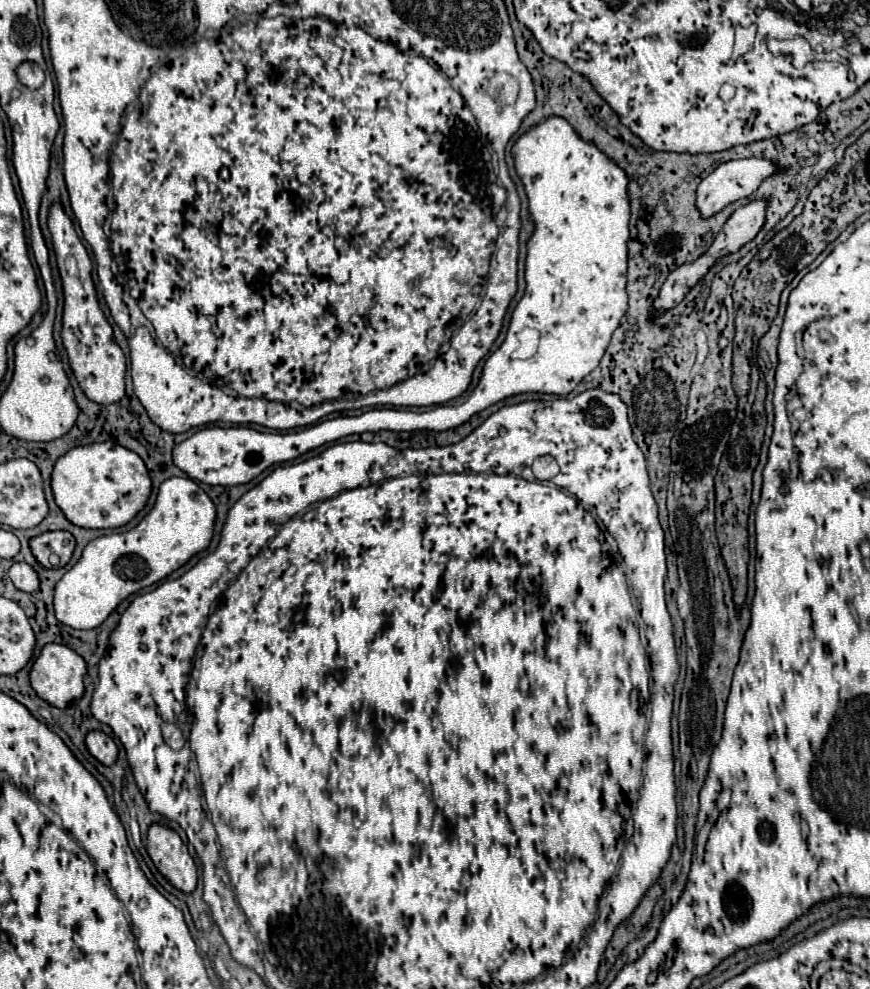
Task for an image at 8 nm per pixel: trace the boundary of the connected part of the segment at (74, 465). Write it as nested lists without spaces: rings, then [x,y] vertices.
[[[112,441],[70,449],[56,461],[50,485],[64,517],[84,529],[116,529],[126,525],[146,505],[152,491],[142,459]]]

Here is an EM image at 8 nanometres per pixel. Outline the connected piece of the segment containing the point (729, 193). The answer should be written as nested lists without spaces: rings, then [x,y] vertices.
[[[750,157],[750,159],[738,159],[738,161],[726,161],[722,165],[718,165],[706,179],[702,179],[702,183],[698,185],[698,191],[696,191],[696,209],[702,213],[702,217],[712,217],[714,213],[722,211],[726,205],[742,199],[742,197],[748,197],[752,195],[760,183],[774,175],[778,171],[778,167],[772,163],[772,161],[766,161],[766,159],[756,159],[756,157]]]

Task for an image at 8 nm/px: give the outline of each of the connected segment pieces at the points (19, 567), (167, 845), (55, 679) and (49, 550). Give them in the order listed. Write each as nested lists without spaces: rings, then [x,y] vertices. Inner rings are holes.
[[[14,563],[8,573],[16,589],[26,591],[26,593],[32,593],[38,589],[38,575],[28,563]]]
[[[152,825],[148,831],[146,851],[156,869],[180,891],[192,893],[196,889],[198,871],[196,863],[182,843],[180,835],[168,827]]]
[[[50,643],[50,645],[42,647],[40,655],[36,657],[36,661],[30,669],[30,685],[38,693],[38,697],[42,697],[46,703],[50,703],[52,707],[64,709],[82,697],[84,675],[86,675],[86,663],[78,653],[74,653],[66,645]]]
[[[46,531],[30,539],[32,555],[46,569],[64,567],[70,561],[74,547],[76,541],[68,531]]]

